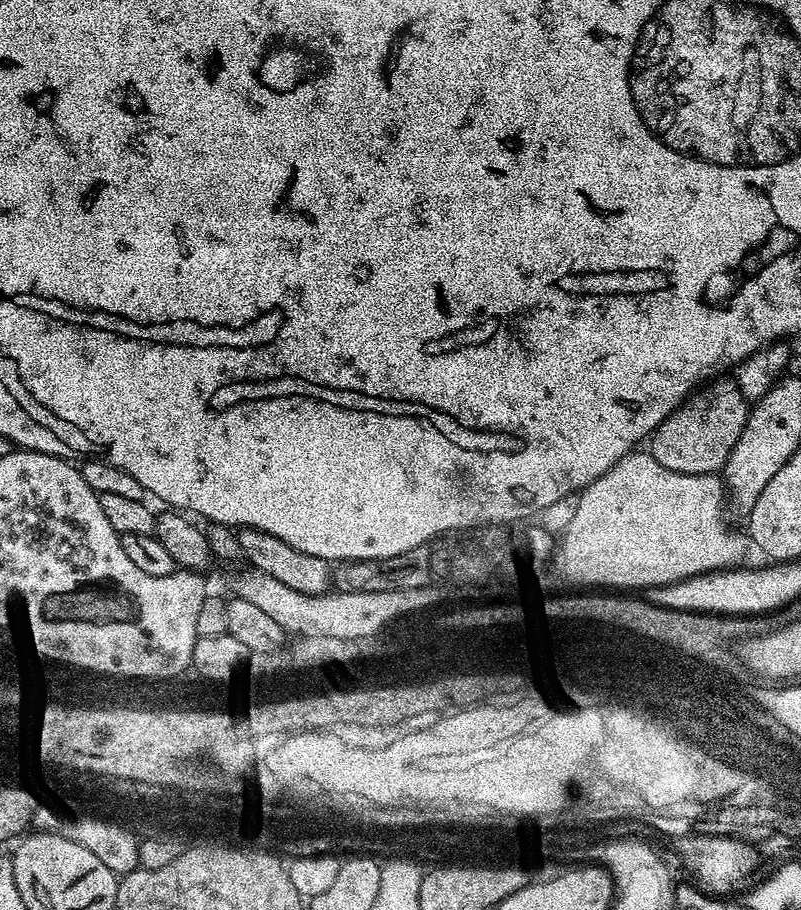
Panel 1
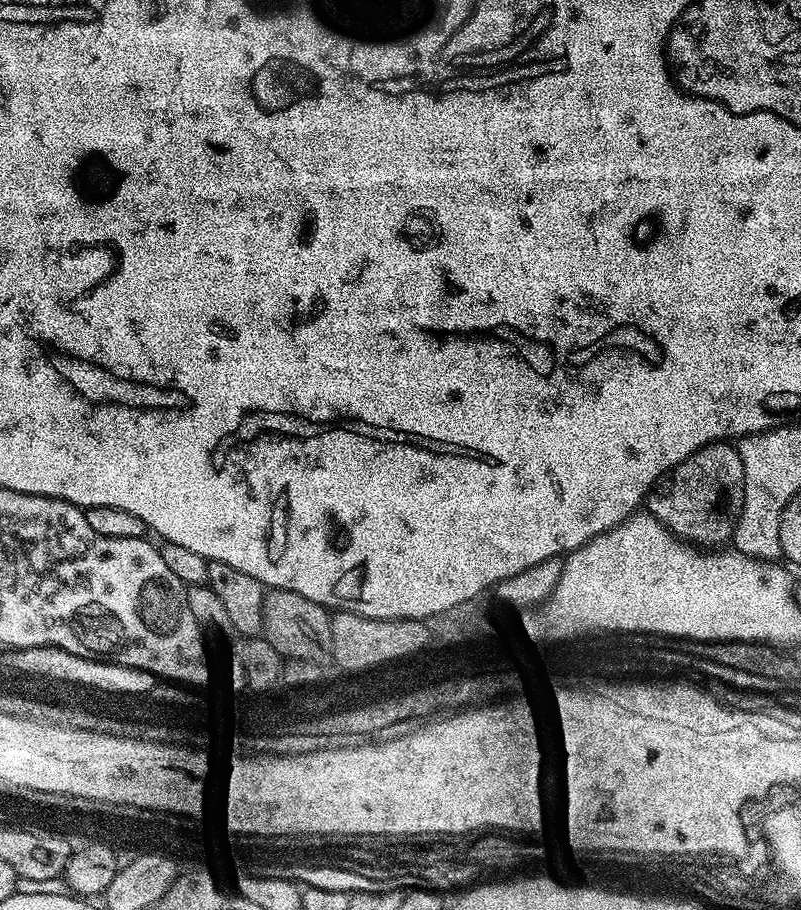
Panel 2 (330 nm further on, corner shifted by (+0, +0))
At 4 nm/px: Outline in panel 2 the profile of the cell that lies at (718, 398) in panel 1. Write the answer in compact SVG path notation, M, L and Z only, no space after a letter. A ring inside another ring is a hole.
M728 442L707 444L683 460L671 473L671 480L668 492L653 495L647 501L647 511L668 525L675 536L701 549L716 550L727 545L724 543L736 535L738 498L744 494L744 467L739 447Z

